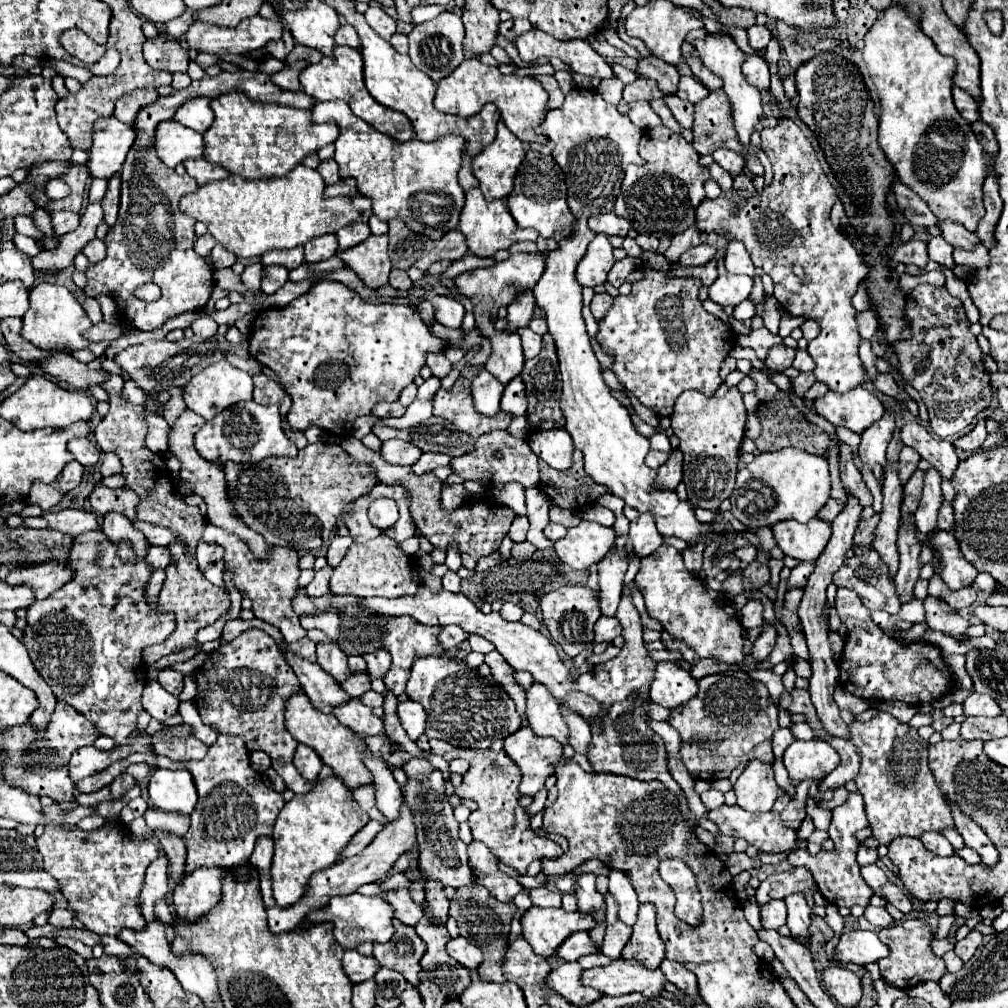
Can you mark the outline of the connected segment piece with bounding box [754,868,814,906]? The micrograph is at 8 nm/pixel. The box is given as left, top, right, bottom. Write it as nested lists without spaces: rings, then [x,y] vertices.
[[[794,868],[790,872],[770,874],[766,880],[760,882],[754,898],[758,906],[764,906],[770,900],[786,898],[788,894],[794,894],[794,892],[810,892],[812,886],[814,886],[812,874],[808,874],[808,870],[804,868]]]

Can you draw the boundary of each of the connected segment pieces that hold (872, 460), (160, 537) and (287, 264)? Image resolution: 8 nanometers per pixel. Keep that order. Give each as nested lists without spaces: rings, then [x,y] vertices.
[[[886,410],[876,424],[872,424],[862,432],[862,442],[858,450],[862,464],[870,468],[874,468],[876,464],[880,466],[886,464],[886,446],[892,438],[892,432],[894,432],[894,412]]]
[[[134,522],[134,528],[140,530],[152,546],[168,546],[172,540],[178,540],[174,534],[170,534],[170,530],[164,530],[146,522]]]
[[[298,246],[298,248],[292,248],[292,250],[272,250],[268,254],[264,254],[260,258],[262,266],[284,266],[288,270],[294,270],[296,266],[300,266],[304,262],[304,250]]]

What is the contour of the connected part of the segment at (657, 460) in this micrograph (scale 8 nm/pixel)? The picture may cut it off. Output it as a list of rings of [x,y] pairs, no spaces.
[[[650,450],[648,452],[648,456],[646,456],[646,464],[650,466],[650,468],[660,468],[664,462],[668,460],[668,454],[666,452],[656,452],[656,450]]]

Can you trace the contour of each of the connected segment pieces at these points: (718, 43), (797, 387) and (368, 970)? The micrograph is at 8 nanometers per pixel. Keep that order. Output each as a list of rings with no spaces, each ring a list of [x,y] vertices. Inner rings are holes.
[[[708,34],[704,40],[696,40],[694,46],[696,46],[698,54],[700,54],[702,64],[708,70],[712,70],[718,78],[722,78],[722,82],[724,82],[722,90],[726,92],[726,96],[730,100],[732,120],[734,120],[734,128],[738,132],[738,140],[748,150],[750,148],[750,134],[754,132],[756,124],[760,122],[760,116],[764,114],[764,110],[762,110],[762,102],[760,102],[760,90],[754,88],[754,86],[750,86],[744,80],[742,72],[740,72],[740,66],[744,62],[746,54],[736,46],[736,42],[732,40],[732,36],[714,36],[714,34]]]
[[[800,372],[796,378],[792,378],[792,388],[798,396],[804,396],[804,392],[816,382],[814,374],[812,372]]]
[[[346,950],[344,958],[342,958],[342,968],[344,968],[346,976],[354,984],[358,984],[368,978],[374,978],[376,970],[380,970],[380,964],[376,962],[376,958],[362,956],[358,950]]]

